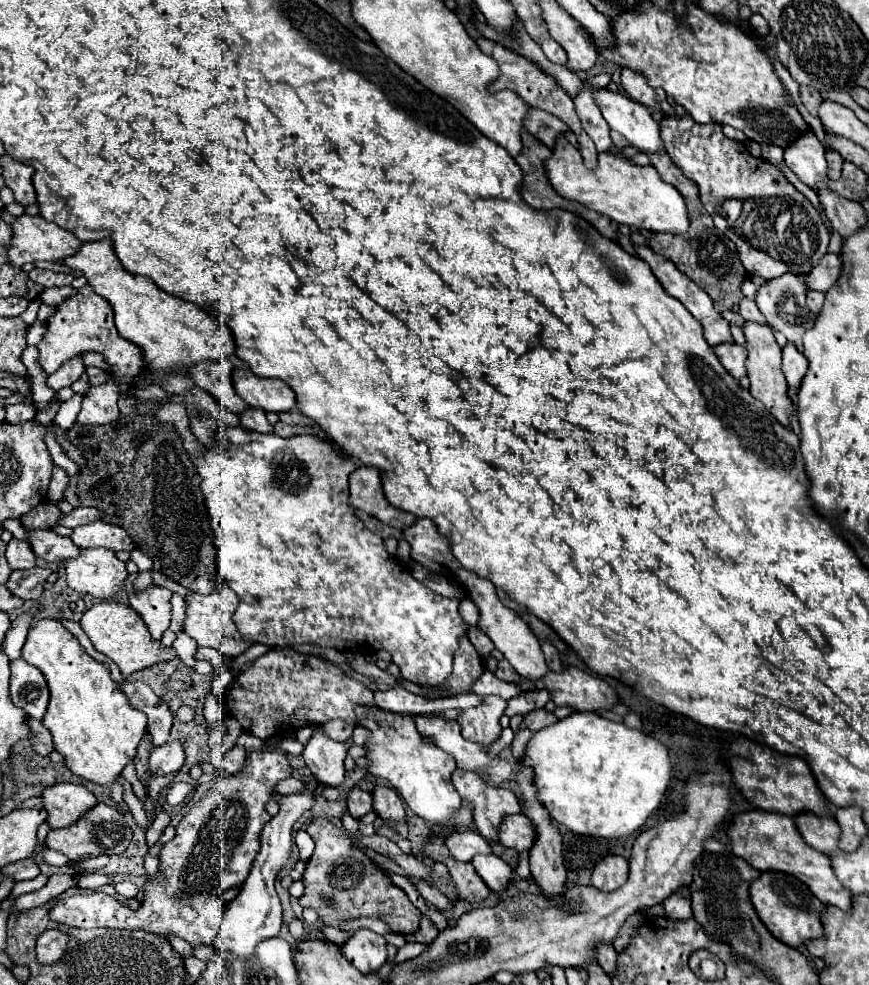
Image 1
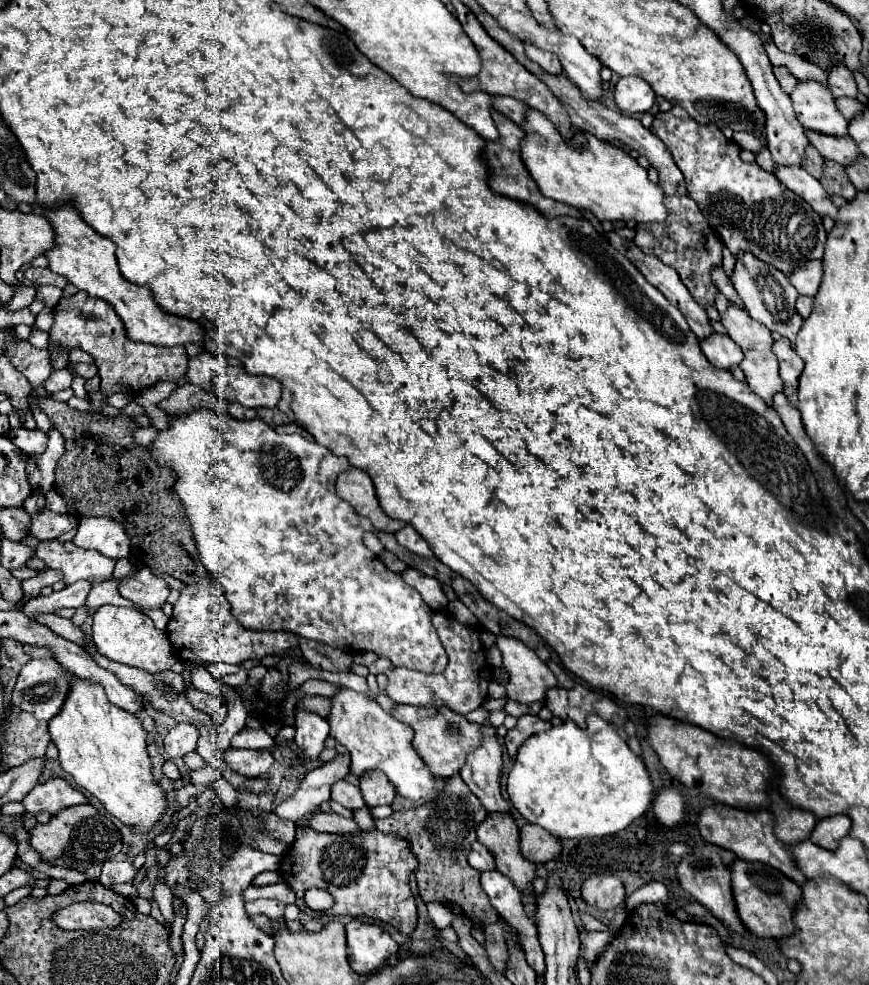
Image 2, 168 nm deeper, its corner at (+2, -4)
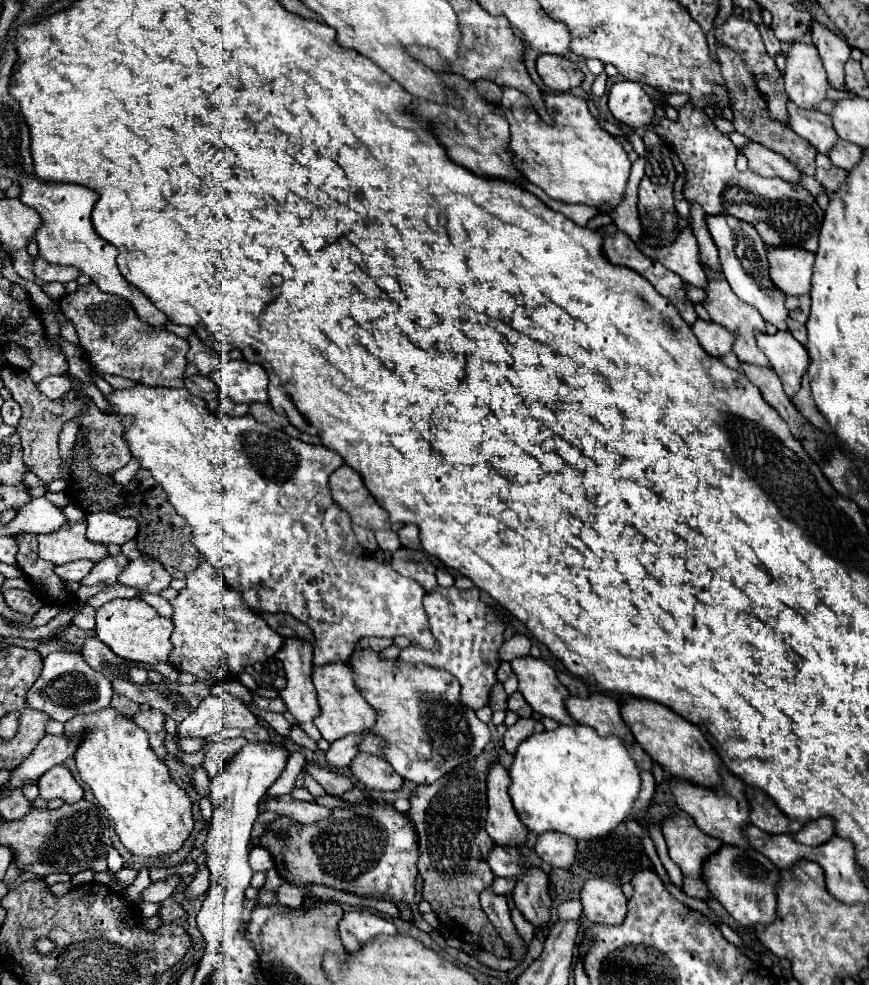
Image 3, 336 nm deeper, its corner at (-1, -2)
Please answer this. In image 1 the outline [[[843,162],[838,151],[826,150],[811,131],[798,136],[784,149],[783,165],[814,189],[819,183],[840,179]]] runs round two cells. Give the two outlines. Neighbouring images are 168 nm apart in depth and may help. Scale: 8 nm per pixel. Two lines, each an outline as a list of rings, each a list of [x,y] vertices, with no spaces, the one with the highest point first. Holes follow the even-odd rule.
[[[808,131],[784,149],[784,166],[789,167],[803,183],[811,188],[828,182],[825,147]]]
[[[827,149],[825,151],[827,161],[827,178],[828,180],[838,180],[841,177],[842,165],[844,160],[838,151]]]

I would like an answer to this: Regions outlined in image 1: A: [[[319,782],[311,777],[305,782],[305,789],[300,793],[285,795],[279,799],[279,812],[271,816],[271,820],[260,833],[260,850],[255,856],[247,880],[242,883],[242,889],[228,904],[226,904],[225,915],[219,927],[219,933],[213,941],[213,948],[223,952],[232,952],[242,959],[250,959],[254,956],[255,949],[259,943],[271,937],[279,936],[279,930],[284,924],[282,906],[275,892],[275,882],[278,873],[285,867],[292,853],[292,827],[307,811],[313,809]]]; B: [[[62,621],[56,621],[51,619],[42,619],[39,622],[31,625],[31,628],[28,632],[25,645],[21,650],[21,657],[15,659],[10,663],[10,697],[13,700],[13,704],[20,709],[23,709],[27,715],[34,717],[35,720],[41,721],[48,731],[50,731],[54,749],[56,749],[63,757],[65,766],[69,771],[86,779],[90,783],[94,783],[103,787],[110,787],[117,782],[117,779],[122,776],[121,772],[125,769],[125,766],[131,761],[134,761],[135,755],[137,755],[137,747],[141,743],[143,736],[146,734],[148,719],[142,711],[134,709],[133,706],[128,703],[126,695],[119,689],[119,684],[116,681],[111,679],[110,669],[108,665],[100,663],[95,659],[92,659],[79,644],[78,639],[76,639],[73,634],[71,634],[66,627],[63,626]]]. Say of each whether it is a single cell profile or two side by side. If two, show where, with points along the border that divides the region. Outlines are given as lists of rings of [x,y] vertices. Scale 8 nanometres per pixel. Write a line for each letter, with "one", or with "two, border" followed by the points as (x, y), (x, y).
A: one
B: two, border (21, 657), (36, 666), (42, 672), (47, 683), (49, 698), (41, 721)

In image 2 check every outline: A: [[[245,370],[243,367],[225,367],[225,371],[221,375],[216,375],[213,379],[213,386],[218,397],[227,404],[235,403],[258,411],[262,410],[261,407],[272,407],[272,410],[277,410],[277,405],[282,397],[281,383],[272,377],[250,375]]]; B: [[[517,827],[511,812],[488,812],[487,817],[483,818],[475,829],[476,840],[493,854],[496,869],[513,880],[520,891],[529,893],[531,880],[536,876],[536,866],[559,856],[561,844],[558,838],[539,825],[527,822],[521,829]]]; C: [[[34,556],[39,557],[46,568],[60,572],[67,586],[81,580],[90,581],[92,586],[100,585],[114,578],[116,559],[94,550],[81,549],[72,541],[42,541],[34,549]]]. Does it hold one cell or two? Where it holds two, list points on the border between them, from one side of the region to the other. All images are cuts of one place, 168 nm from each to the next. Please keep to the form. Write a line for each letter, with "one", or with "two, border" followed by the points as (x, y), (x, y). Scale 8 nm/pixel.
A: one
B: two, border (520, 829), (518, 831), (518, 850), (536, 865)
C: one

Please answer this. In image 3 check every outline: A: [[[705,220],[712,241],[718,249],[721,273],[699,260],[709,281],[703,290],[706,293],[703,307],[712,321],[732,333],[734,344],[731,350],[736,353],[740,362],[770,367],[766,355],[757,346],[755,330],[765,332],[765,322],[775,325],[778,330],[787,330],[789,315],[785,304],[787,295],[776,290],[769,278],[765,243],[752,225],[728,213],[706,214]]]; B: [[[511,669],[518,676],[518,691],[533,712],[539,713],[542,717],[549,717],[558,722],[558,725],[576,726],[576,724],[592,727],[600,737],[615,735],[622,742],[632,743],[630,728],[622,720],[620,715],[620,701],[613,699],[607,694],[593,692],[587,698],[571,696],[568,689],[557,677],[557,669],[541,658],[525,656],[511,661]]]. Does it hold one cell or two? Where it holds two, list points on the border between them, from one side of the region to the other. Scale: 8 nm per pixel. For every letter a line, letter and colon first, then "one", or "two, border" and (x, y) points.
A: two, border (720, 274), (731, 290), (742, 301), (751, 304), (756, 309), (764, 322)
B: two, border (570, 695), (564, 702), (565, 708), (577, 723)

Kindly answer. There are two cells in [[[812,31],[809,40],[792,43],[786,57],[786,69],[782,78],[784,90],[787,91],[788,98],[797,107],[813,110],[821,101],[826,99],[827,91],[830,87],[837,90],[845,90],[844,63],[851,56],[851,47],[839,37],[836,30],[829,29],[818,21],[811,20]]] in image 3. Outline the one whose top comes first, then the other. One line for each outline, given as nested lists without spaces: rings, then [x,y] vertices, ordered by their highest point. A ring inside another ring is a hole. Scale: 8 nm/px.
[[[812,19],[810,27],[812,31],[809,40],[819,51],[830,86],[845,90],[844,63],[850,59],[850,45],[839,37],[836,30],[829,29],[818,21]]]
[[[810,40],[791,44],[782,78],[788,98],[797,107],[813,110],[831,87],[819,51]]]

